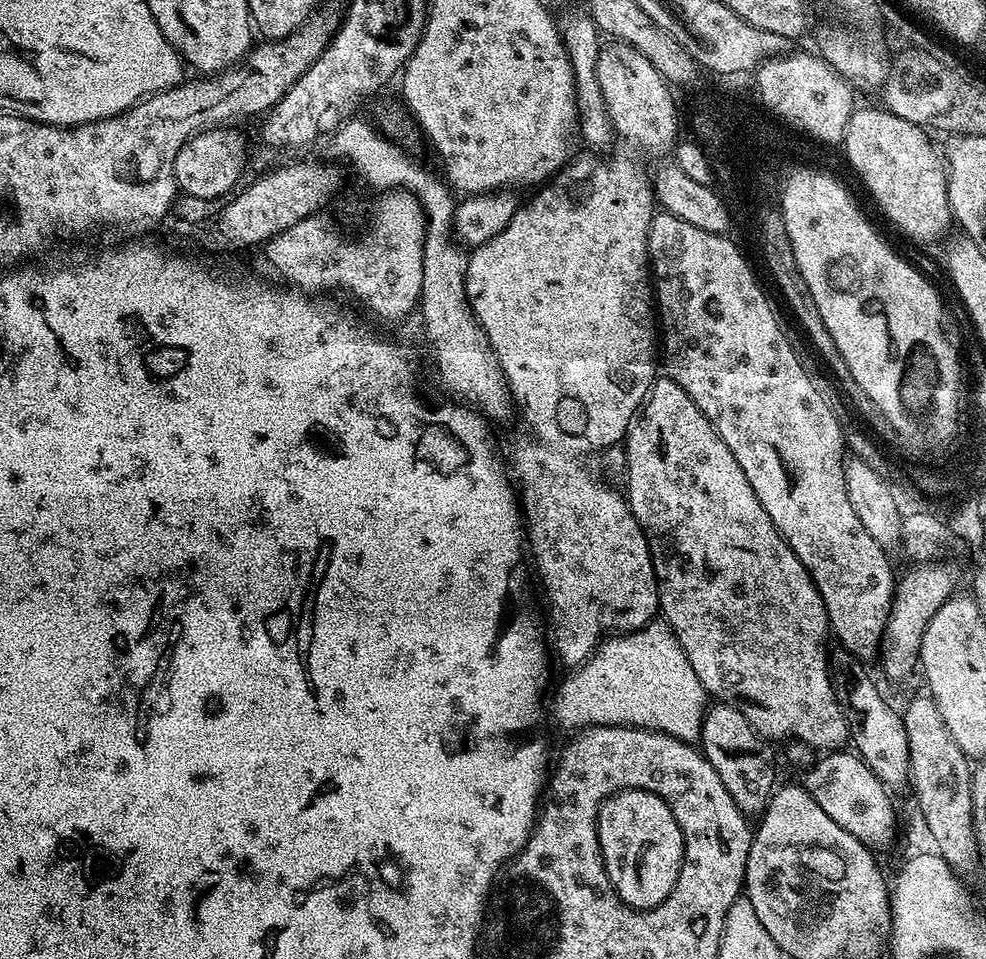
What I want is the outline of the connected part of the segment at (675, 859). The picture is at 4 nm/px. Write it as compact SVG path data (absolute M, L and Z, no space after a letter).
M626 788L613 792L612 795L601 804L600 813L596 819L596 825L598 826L598 842L600 843L600 849L602 850L602 858L604 859L604 865L606 866L606 874L610 878L614 890L622 898L622 902L637 910L657 908L657 906L668 897L670 890L672 890L678 882L680 867L684 865L684 835L676 821L676 813L670 810L668 803L658 794L647 792L641 788Z

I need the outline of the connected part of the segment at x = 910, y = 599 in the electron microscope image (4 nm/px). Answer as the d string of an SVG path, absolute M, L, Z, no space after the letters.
M917 563L903 577L897 579L896 589L892 591L892 609L884 627L883 635L878 645L878 661L884 667L884 672L890 679L896 680L904 676L913 667L917 667L920 659L922 638L926 634L926 626L930 618L953 595L952 576L943 563Z

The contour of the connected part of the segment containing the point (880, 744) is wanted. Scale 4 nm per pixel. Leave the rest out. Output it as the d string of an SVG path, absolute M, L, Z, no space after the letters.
M836 646L829 651L828 662L834 673L834 683L837 687L836 699L841 705L846 706L849 713L856 716L864 716L860 720L860 729L855 729L855 751L861 760L870 766L870 770L889 789L895 790L899 784L909 783L908 767L910 766L910 754L906 742L904 722L899 711L896 712L880 697L874 681L868 677L868 672L863 668L861 657L843 646Z

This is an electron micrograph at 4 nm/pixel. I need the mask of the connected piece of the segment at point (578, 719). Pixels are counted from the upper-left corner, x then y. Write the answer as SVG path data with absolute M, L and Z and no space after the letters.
M653 619L636 632L609 635L573 672L552 704L552 712L562 727L579 730L593 724L622 724L655 728L679 740L699 741L706 693L676 635L663 619Z

